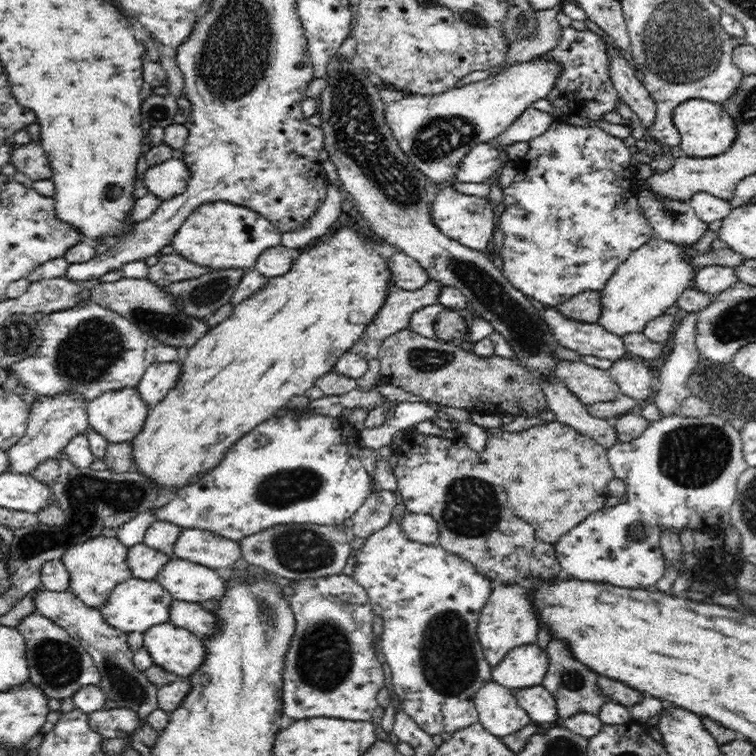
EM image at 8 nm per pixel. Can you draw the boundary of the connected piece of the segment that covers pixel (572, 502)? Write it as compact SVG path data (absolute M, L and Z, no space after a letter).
M560 421L532 426L520 432L491 432L481 461L502 480L511 511L536 530L547 544L555 545L561 537L579 526L588 516L604 508L608 482L614 478L607 448Z

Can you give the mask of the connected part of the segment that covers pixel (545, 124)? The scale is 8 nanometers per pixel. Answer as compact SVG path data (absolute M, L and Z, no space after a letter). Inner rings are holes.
M529 107L500 136L496 137L496 145L503 151L514 142L531 141L533 138L540 136L540 134L544 134L544 131L548 130L553 123L554 121L550 114Z

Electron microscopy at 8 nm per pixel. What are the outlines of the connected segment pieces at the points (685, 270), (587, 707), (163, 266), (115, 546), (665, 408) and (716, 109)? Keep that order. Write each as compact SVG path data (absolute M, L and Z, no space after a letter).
M656 236L636 249L616 268L600 290L600 316L596 324L609 333L623 337L625 334L643 332L648 322L663 316L666 308L675 306L678 297L690 289L690 282L696 273L694 265L682 257L682 252L692 252L690 256L693 256L694 247L671 243Z
M548 642L548 671L543 678L542 686L550 692L557 702L557 713L560 718L570 718L576 713L599 714L599 710L610 701L602 687L598 685L598 674L588 668L587 664L574 660L568 648L562 642Z
M161 255L149 263L147 278L158 283L170 283L192 279L206 274L212 268L198 266L182 255Z
M103 535L68 548L61 562L69 572L70 593L84 604L100 608L108 601L116 586L133 577L127 562L128 550L117 538L105 538Z
M688 313L673 330L670 342L672 348L670 348L670 354L668 354L659 374L661 388L655 394L655 399L652 400L662 413L662 417L676 414L676 410L680 408L683 400L691 395L690 389L686 387L686 381L690 378L690 374L694 372L694 368L700 363L701 358L693 340L693 331L696 330L697 326L697 313Z
M690 98L687 102L682 102L674 110L673 120L681 136L677 148L694 158L710 158L722 154L732 146L738 136L735 118L721 104L707 99Z

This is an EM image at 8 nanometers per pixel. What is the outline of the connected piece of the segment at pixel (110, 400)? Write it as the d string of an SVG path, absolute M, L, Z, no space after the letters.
M136 387L101 394L98 398L88 401L86 406L87 428L100 434L109 444L122 444L136 438L137 432L144 426L145 415L148 414L150 407L137 396Z

